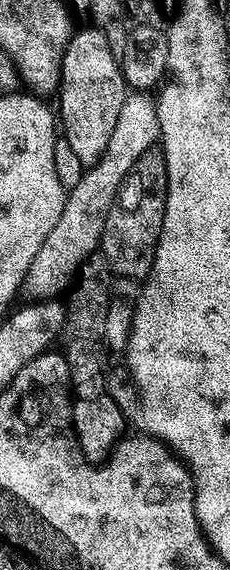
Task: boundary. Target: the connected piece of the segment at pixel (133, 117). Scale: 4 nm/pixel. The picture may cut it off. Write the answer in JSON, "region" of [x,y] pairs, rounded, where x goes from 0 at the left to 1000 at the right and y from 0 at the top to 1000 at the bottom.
{"region":[[[578,161],[548,170],[535,189],[517,189],[517,211],[500,216],[500,232],[483,232],[465,267],[409,291],[374,296],[365,309],[343,316],[343,323],[326,323],[326,330],[291,335],[274,379],[257,382],[257,393],[222,404],[222,414],[204,414],[204,421],[187,435],[170,439],[170,449],[143,460],[143,470],[126,477],[117,502],[122,507],[143,507],[139,521],[148,525],[243,525],[265,519],[248,516],[274,514],[296,502],[304,507],[322,500],[348,467],[387,449],[430,439],[439,411],[457,405],[465,393],[465,379],[483,372],[483,365],[509,360],[509,337],[526,332],[552,302],[570,302],[570,295],[587,295],[587,281],[604,281],[604,274],[622,274],[622,267],[661,263],[687,254],[700,226],[683,209],[683,189],[661,177],[643,179],[630,172],[643,170],[613,161]]]}

